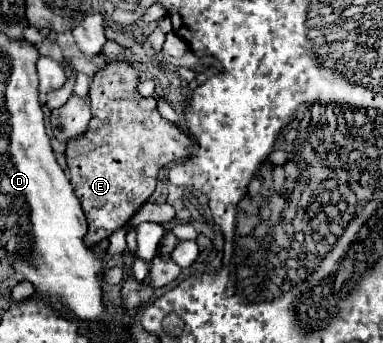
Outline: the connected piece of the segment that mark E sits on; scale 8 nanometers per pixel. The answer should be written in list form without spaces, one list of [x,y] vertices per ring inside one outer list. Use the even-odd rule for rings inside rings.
[[[109,62],[91,82],[89,104],[93,116],[85,136],[67,142],[67,168],[75,196],[89,222],[85,246],[91,248],[133,218],[153,194],[157,174],[165,164],[181,162],[193,152],[193,140],[165,120],[157,110],[157,100],[143,98],[137,92],[137,84],[137,70],[125,62]]]

